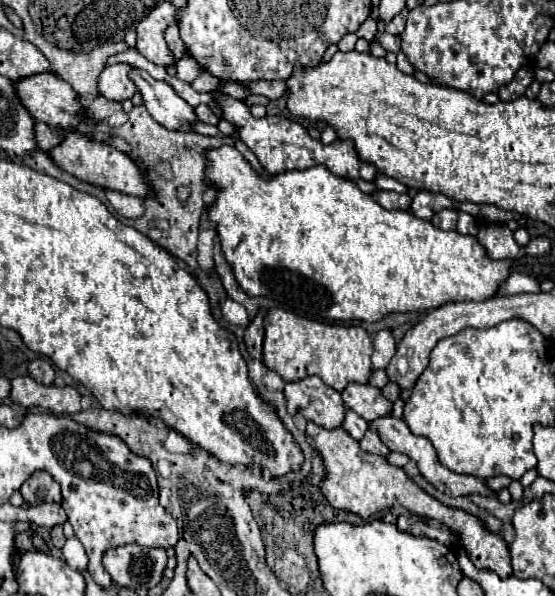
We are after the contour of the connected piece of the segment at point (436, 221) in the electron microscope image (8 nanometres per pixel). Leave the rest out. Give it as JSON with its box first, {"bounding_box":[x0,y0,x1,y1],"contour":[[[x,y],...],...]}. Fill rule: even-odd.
{"bounding_box":[432,209,458,229],"contour":[[[442,209],[432,217],[432,225],[436,225],[438,229],[456,229],[456,221],[458,221],[458,213],[454,209]]]}

